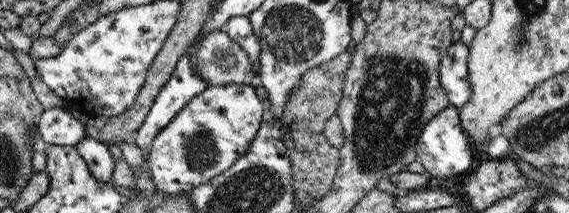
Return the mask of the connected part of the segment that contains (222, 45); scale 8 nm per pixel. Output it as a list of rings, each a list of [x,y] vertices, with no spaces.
[[[223,29],[206,34],[192,50],[192,64],[196,76],[204,80],[208,86],[250,86],[257,82],[246,53],[234,41],[230,41],[230,37]]]

